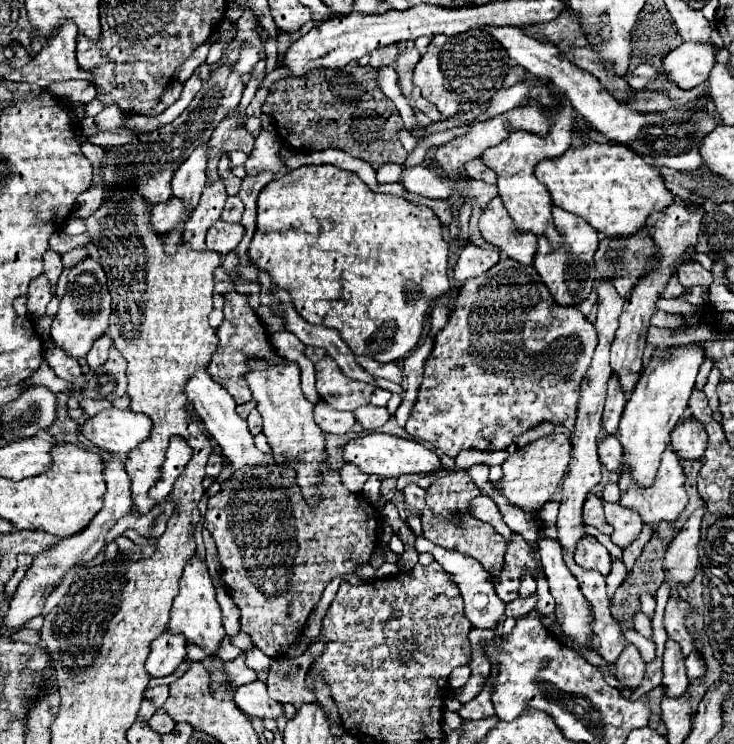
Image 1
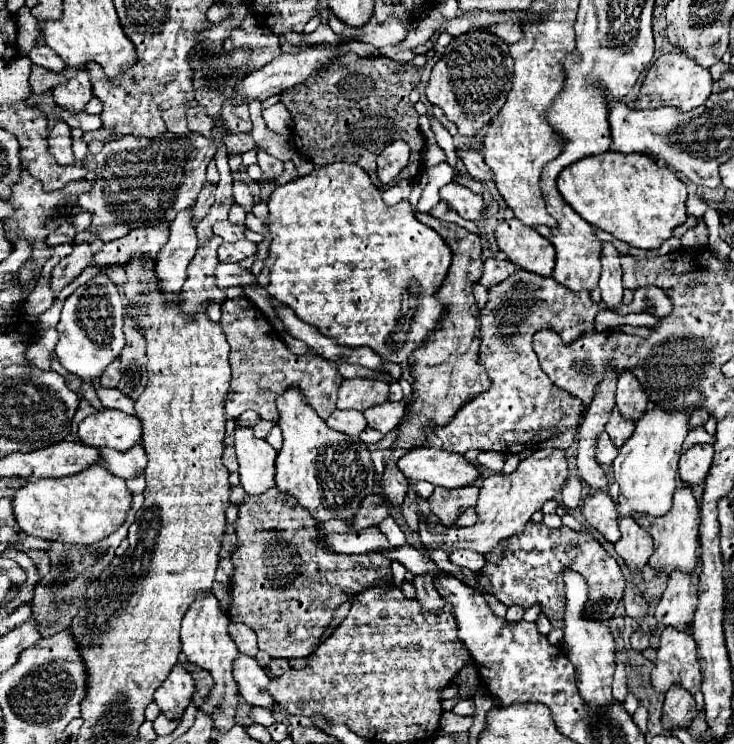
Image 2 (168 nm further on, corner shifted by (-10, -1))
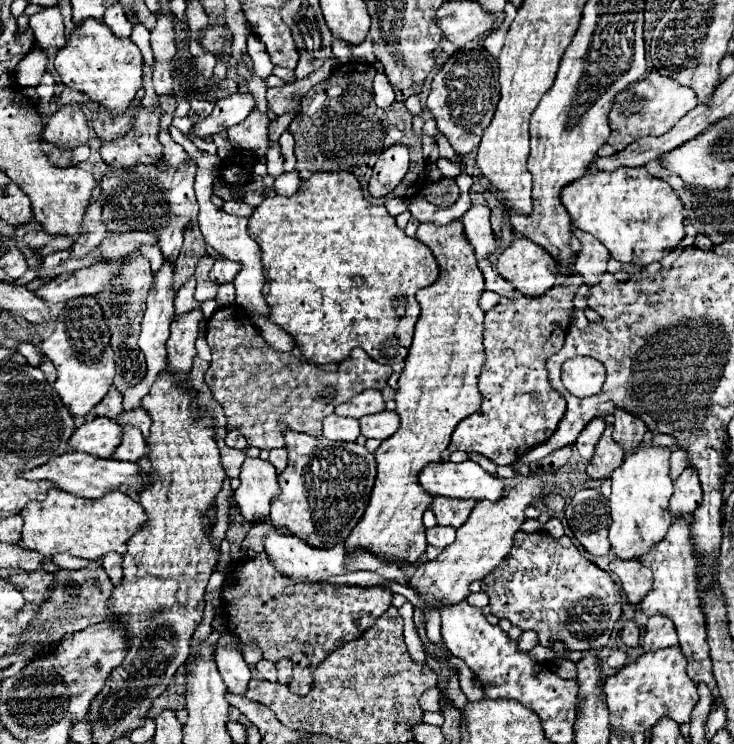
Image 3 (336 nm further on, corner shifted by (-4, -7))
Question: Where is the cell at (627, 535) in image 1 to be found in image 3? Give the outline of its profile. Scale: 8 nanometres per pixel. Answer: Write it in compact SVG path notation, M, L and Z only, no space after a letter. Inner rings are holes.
M612 556L610 568L620 578L622 588L632 604L638 604L652 588L652 570L640 560L616 560L616 556Z

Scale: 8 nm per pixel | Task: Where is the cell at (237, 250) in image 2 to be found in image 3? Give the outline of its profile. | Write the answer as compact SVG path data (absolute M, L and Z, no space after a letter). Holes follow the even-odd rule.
M216 258L210 270L210 280L216 284L226 284L226 282L232 282L238 272L240 272L240 262L234 262L228 258Z

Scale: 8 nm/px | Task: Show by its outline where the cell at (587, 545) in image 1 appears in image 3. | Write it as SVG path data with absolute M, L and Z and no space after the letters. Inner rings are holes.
M518 530L510 554L482 582L488 586L486 594L490 596L492 614L508 618L522 630L538 632L538 644L542 646L552 646L552 642L560 640L568 650L602 650L608 644L614 622L622 614L622 596L610 574L590 562L568 536L552 538L544 530L532 534Z

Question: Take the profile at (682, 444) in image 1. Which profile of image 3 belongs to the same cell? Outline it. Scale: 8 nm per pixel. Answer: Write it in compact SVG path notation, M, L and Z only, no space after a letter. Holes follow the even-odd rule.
M686 468L676 480L674 480L674 494L670 498L670 512L676 516L686 516L700 506L702 500L702 488L698 482L696 472L692 468Z

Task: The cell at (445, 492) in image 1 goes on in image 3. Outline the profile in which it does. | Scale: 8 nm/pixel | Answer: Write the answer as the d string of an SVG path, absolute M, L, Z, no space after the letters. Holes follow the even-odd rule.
M434 496L432 504L430 504L430 510L436 514L436 522L440 526L452 526L458 529L466 522L476 502L473 499Z

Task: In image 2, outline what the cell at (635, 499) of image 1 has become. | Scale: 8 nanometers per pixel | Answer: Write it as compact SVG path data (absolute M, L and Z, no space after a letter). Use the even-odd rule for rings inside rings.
M680 484L680 488L674 494L674 506L670 514L662 518L634 518L642 528L648 530L648 534L654 540L654 556L650 558L650 566L654 570L660 570L664 576L670 576L676 570L686 574L694 572L698 564L698 524L700 524L698 512L700 508L692 496L692 490Z

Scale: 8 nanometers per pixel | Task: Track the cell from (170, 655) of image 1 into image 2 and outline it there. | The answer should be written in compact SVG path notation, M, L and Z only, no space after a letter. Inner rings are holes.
M178 664L170 672L170 678L166 678L166 682L156 690L154 698L168 720L182 720L182 714L190 704L192 694L194 694L194 680L184 670L184 666Z

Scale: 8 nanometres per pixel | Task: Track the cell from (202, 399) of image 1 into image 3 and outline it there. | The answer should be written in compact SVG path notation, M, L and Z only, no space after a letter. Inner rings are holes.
M246 458L240 470L240 486L234 492L242 516L248 522L264 522L270 512L272 498L280 492L276 468L262 458Z

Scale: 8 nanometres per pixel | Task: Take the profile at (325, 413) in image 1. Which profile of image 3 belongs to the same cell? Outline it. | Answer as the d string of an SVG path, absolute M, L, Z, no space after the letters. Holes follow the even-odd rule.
M330 414L324 418L324 438L338 442L354 442L360 434L360 422L356 418L342 418Z

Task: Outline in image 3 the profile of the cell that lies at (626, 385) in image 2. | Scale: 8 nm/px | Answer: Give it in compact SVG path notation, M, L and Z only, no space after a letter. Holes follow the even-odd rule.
M614 408L614 434L612 438L622 444L626 454L634 452L634 448L644 440L646 426L640 418L632 416L630 412L624 412L622 408Z

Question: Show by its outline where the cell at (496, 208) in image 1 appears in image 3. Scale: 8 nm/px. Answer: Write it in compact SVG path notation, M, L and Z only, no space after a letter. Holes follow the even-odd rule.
M516 236L514 242L500 254L496 270L524 296L540 296L558 280L556 260L524 236Z

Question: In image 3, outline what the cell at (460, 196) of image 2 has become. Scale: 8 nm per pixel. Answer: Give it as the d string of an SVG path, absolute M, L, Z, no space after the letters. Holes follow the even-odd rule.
M484 204L472 206L462 216L462 224L464 224L464 234L466 234L468 242L476 250L476 256L488 258L488 254L496 250L494 232L490 228L490 208Z

